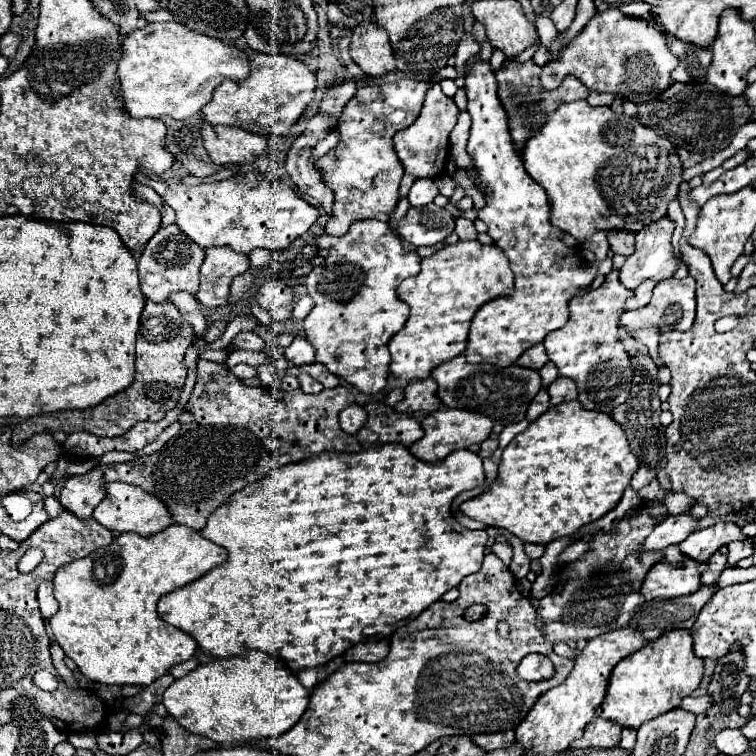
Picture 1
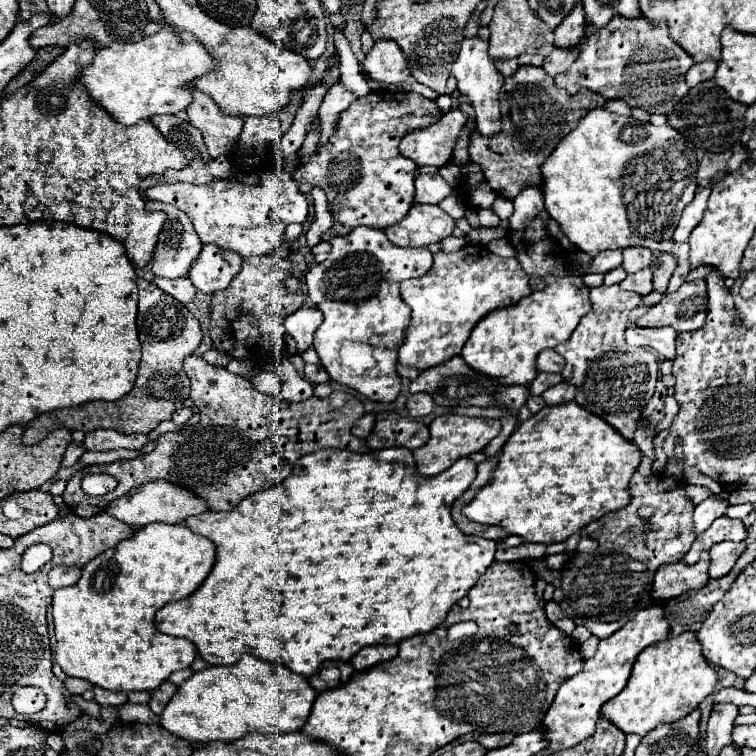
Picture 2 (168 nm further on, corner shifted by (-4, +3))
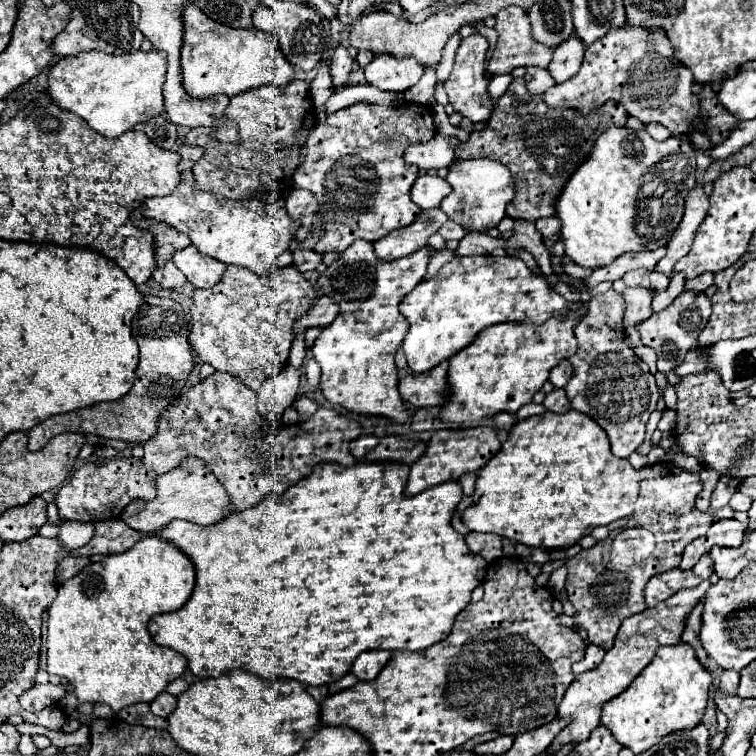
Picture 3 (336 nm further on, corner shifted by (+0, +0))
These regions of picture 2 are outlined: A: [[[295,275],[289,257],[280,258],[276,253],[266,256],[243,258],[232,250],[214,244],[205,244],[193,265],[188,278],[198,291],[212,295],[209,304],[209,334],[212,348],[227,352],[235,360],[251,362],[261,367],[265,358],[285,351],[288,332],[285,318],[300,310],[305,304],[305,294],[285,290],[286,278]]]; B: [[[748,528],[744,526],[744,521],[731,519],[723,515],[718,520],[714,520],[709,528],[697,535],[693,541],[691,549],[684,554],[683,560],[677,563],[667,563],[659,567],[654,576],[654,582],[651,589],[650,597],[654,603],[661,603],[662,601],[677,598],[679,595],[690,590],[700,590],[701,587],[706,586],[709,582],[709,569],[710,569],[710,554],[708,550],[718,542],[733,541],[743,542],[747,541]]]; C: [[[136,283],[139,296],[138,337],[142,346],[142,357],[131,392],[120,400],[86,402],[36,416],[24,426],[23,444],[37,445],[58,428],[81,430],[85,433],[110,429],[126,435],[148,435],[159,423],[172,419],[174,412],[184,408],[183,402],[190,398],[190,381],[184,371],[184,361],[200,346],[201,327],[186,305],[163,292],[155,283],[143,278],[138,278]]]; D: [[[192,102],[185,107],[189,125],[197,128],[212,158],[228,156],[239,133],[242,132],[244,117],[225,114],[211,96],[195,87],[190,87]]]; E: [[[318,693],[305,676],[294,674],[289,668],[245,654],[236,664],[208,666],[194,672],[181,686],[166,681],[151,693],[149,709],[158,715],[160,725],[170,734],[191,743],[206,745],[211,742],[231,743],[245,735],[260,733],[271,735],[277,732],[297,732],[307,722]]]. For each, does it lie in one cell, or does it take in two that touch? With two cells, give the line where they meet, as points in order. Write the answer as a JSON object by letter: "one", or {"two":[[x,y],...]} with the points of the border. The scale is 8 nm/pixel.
{"A":{"two":[[244,258],[240,269],[226,286],[223,289],[217,290],[212,295]]},"B":{"two":[[707,551],[704,550],[692,564],[681,561]]},"C":"one","D":"one","E":{"two":[[178,687],[162,712],[158,715]]}}

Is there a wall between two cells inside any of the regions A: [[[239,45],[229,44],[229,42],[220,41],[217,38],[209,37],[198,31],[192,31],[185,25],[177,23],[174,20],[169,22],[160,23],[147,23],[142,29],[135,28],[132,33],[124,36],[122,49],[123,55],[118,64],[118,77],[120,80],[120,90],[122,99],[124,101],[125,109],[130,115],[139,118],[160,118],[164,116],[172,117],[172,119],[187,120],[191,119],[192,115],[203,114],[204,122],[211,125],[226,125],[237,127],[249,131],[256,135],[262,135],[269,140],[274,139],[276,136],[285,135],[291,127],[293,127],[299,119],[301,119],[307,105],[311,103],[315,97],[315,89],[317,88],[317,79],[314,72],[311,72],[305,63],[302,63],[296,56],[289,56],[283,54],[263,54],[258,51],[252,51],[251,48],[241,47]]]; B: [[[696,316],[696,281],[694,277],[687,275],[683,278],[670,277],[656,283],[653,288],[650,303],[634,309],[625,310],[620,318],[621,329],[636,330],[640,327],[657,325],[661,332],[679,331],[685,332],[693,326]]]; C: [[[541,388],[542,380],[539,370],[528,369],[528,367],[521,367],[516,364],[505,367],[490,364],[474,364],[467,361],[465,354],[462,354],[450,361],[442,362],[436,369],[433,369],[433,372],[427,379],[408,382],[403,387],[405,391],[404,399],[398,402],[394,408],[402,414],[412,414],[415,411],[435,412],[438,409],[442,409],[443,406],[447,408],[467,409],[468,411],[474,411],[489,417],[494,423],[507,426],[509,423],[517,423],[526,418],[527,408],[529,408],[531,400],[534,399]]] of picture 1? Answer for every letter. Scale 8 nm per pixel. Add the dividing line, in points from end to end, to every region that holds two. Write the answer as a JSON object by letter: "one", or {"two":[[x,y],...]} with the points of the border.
{"A":{"two":[[243,47],[249,60],[248,75],[242,81],[228,79],[220,84],[201,113]]},"B":"one","C":{"two":[[430,377],[436,383],[437,395],[444,405]]}}

